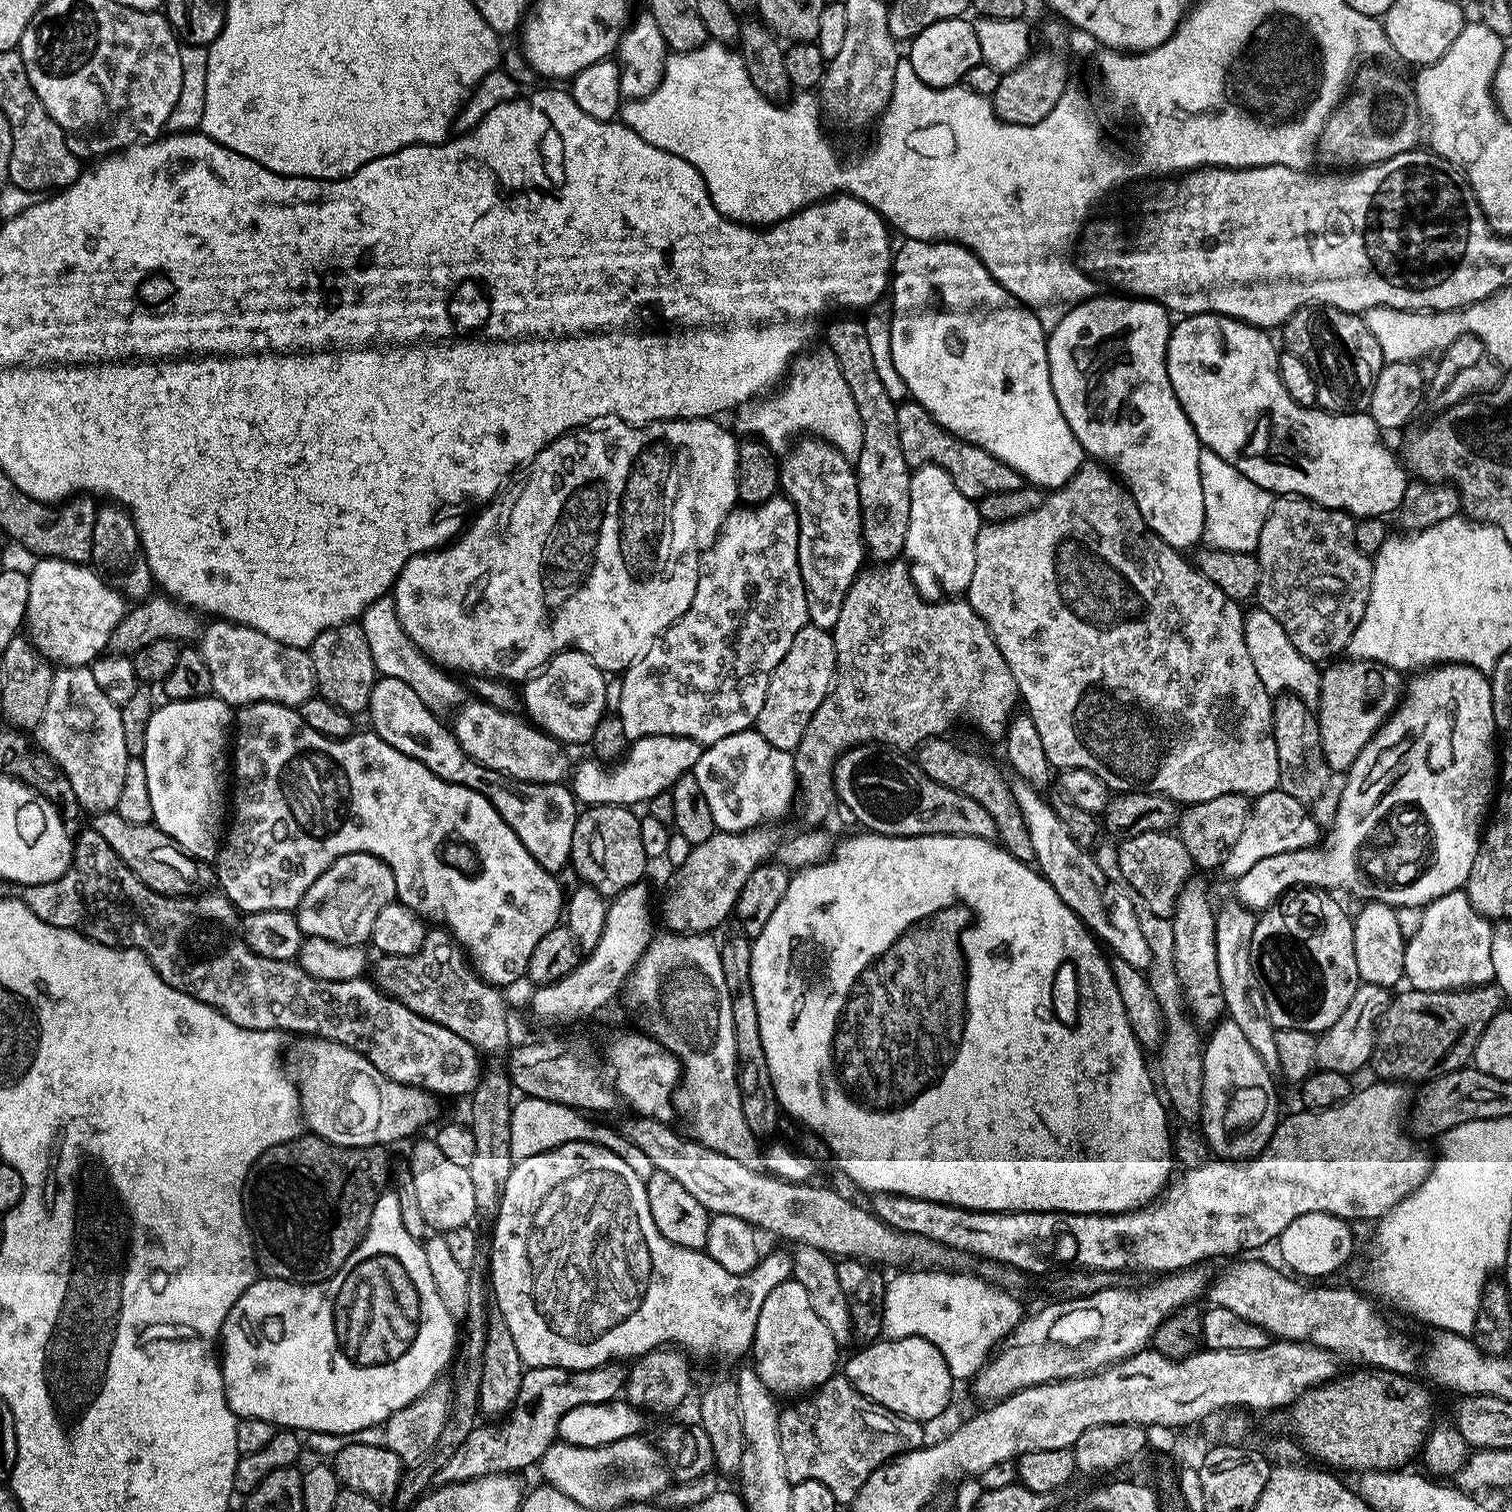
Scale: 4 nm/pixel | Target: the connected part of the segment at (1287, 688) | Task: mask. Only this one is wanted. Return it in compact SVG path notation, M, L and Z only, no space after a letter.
M1253 608L1253 612L1245 615L1244 633L1246 650L1250 650L1250 659L1254 661L1254 670L1258 670L1258 678L1262 678L1262 686L1266 686L1266 690L1273 694L1297 696L1306 705L1319 705L1321 669L1294 650L1294 642L1286 638L1286 630L1282 630L1282 626L1278 626L1276 619L1270 618L1264 608Z

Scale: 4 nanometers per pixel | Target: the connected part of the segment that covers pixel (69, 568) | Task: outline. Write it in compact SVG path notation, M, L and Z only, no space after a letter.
M48 557L34 563L28 572L25 625L29 637L51 663L63 667L91 665L103 655L110 634L124 621L124 597L89 565Z

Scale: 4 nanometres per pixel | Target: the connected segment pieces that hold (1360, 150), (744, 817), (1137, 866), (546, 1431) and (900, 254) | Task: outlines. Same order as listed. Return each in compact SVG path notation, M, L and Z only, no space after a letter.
M1362 68L1357 71L1346 99L1327 120L1317 144L1317 157L1336 167L1333 169L1354 170L1413 151L1419 138L1421 141L1422 117L1413 87L1388 72Z
M755 730L730 734L730 738L707 745L701 751L694 771L706 803L710 805L710 814L714 814L714 822L721 832L748 832L752 828L771 825L776 822L772 820L782 819L791 808L793 811L798 800L792 752L770 746L770 742Z
M1171 831L1144 833L1121 839L1118 844L1118 866L1122 866L1124 884L1135 893L1138 900L1140 895L1139 903L1154 914L1166 917L1171 917L1176 911L1176 903L1194 876L1192 856L1179 835Z
M609 1362L590 1370L528 1368L522 1378L522 1390L518 1390L518 1398L512 1403L512 1411L508 1413L506 1419L497 1423L500 1424L497 1428L477 1426L470 1434L466 1434L466 1442L462 1442L462 1446L458 1446L458 1450L450 1457L450 1462L442 1466L442 1470L436 1475L435 1483L440 1486L457 1484L463 1480L473 1480L499 1472L520 1474L523 1468L528 1468L531 1464L532 1467L539 1465L549 1446L557 1443L560 1423L566 1414L570 1414L570 1410L578 1410L578 1406L609 1404L625 1391L627 1383L628 1368L620 1362Z
M905 239L904 245L897 247L892 261L890 273L890 300L892 296L890 351L893 354L893 364L902 381L906 384L909 397L920 404L938 426L942 426L950 434L970 442L974 446L982 446L994 458L1006 462L1006 466L1014 466L1018 474L1024 476L1029 485L1037 484L1043 490L1061 488L1080 465L1085 463L1086 453L1084 447L1074 438L1066 418L1062 418L1062 410L1058 410L1058 398L1054 398L1054 386L1050 382L1050 366L1048 365L1048 337L1046 329L1038 322L1038 318L1029 308L1024 307L1018 298L1014 298L999 284L986 270L986 266L971 250L955 242L937 242L934 240Z

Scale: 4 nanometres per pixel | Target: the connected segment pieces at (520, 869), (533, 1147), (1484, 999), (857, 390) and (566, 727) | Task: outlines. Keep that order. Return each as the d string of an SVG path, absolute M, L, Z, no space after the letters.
M263 700L261 704L245 704L235 713L234 716L234 795L230 800L230 823L226 828L226 835L220 846L220 853L216 855L214 861L214 880L218 885L219 891L227 896L228 901L234 905L241 913L249 912L265 912L266 910L282 910L283 912L292 912L300 904L300 899L306 894L306 890L310 890L310 886L314 886L314 882L323 874L325 870L338 858L342 858L346 854L370 854L374 858L378 858L385 864L394 874L394 882L396 883L396 894L399 903L404 904L408 908L412 908L418 915L427 918L432 922L439 922L443 927L447 928L452 936L460 943L460 947L468 953L475 969L490 984L497 986L505 986L504 984L512 984L519 976L523 977L528 970L530 962L530 954L534 954L534 946L538 946L539 940L546 934L550 934L550 930L558 927L562 920L562 913L565 911L566 897L563 892L558 890L558 882L553 873L547 872L538 862L534 862L534 858L530 854L530 850L526 850L526 846L522 846L522 842L518 838L518 834L514 834L514 830L510 830L510 826L498 814L498 810L494 810L494 806L485 796L478 794L474 790L470 790L461 784L451 784L442 778L438 778L438 774L434 774L422 762L418 762L414 758L410 758L406 754L402 754L398 750L394 750L394 746L390 746L380 736L371 730L365 730L364 733L353 734L346 737L345 740L331 740L322 734L318 734L318 730L310 730L310 726L306 726L306 722L302 722L299 711L295 707L286 704L271 704Z
M531 1098L517 1099L512 1105L510 1118L510 1150L513 1161L550 1152L566 1142L590 1142L618 1154L618 1158L622 1158L622 1162L626 1162L626 1166L630 1166L630 1170L634 1170L634 1174L638 1174L640 1180L647 1182L654 1171L650 1158L646 1158L646 1154L642 1154L642 1150L638 1150L634 1142L626 1139L623 1131L616 1129L615 1132L614 1129L607 1128L604 1124L595 1124L592 1120L595 1119L589 1118L577 1109L567 1108L554 1102Z
M1495 983L1454 992L1407 991L1391 997L1376 1030L1370 1068L1384 1082L1427 1082L1444 1072L1465 1067L1478 1046L1478 1038L1482 1038L1482 1030L1490 1026L1490 1018L1506 1004L1504 993Z
M836 320L828 328L828 351L834 354L850 394L854 394L854 406L858 406L858 418L862 422L862 446L854 458L858 498L862 510L862 534L864 547L873 561L887 562L903 553L910 523L910 482L913 469L902 458L902 442L898 442L897 403L892 401L882 386L880 375L874 367L870 351L869 335L864 320Z
M575 650L559 652L523 685L523 711L525 713L528 711L526 716L531 723L560 741L561 744L565 746L573 746L572 744L587 745L591 741L599 720L606 715L604 707L608 704L608 684L604 680L607 680L605 673L601 672L598 666L594 666L594 662L586 653Z

